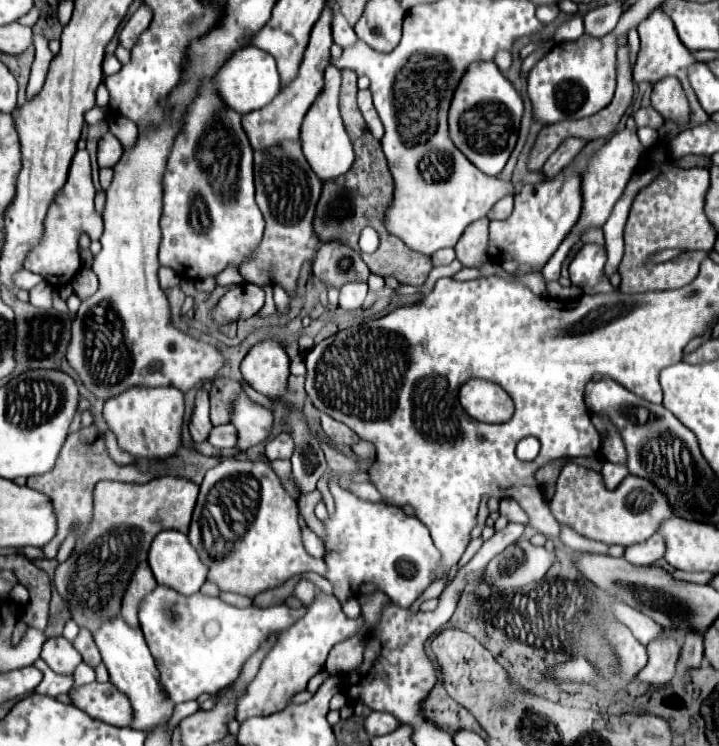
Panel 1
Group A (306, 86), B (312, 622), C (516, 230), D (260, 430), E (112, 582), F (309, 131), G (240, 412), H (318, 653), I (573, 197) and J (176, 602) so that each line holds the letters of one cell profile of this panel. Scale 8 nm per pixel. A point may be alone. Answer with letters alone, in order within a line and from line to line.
A
B H
C I
D G
E
F
J

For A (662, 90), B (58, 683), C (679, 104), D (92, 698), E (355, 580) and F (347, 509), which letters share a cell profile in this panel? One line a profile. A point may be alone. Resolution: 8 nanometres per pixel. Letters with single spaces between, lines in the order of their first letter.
A C
B
D
E F

